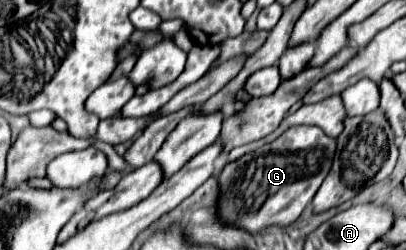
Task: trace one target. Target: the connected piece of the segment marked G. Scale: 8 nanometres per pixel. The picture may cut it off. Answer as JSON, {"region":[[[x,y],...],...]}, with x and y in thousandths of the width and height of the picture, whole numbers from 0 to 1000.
{"region":[[[781,500],[712,508],[677,564],[554,660],[534,708],[544,740],[539,868],[559,892],[579,884],[579,900],[599,900],[613,932],[638,932],[638,916],[653,916],[658,900],[722,892],[756,812],[766,812],[796,708],[805,708],[820,612],[825,556],[800,540]]]}

